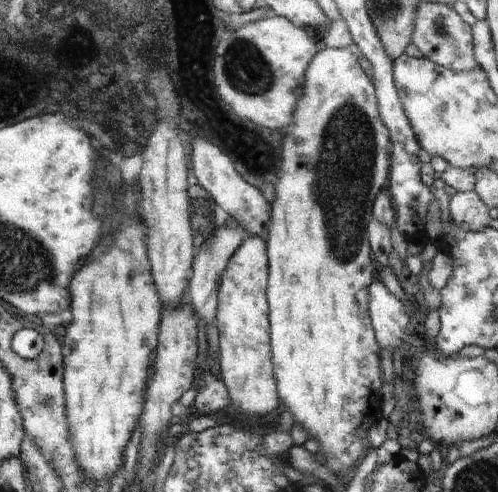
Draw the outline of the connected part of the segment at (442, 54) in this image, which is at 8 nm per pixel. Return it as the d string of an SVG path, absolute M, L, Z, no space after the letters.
M442 3L417 4L412 43L422 52L424 58L453 71L471 71L479 67L473 55L473 30L469 24L450 6Z

